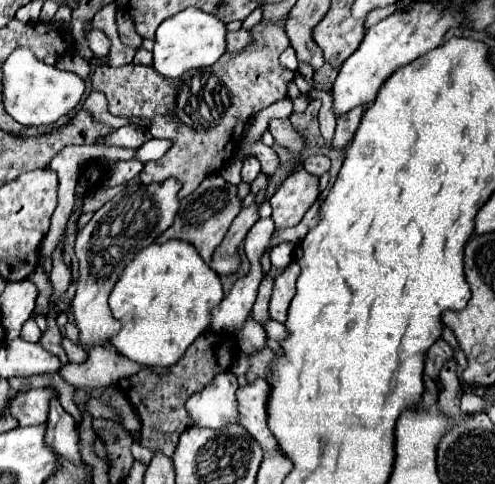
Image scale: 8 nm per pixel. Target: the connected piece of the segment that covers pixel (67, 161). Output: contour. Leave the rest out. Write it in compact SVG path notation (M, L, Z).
M70 145L64 149L64 151L60 151L58 155L56 155L52 159L52 163L48 165L56 175L58 175L58 183L60 183L60 189L58 189L58 207L56 207L56 211L52 213L52 219L50 219L50 231L48 231L48 235L44 237L44 243L42 243L42 255L44 257L48 257L50 259L50 255L52 255L52 251L54 251L54 245L58 243L58 239L60 239L60 235L58 235L58 225L60 223L68 223L68 215L70 215L70 209L72 209L72 203L74 203L74 189L76 189L76 179L79 177L80 165L86 162L89 159L109 159L110 161L128 161L128 159L132 159L136 155L136 149L134 151L130 151L130 149L122 149L122 147L102 147L98 145Z

